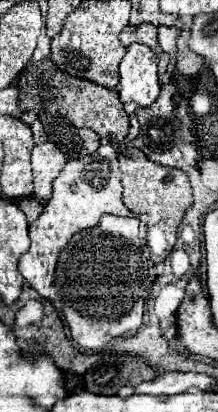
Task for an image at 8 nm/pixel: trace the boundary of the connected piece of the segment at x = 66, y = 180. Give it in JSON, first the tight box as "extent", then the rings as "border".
{"extent":[18,150,132,310],"border":[[[96,150],[94,156],[84,156],[76,160],[68,160],[60,176],[54,180],[54,194],[44,206],[44,212],[30,224],[30,250],[20,256],[18,270],[24,280],[46,300],[50,300],[56,310],[60,304],[60,296],[54,290],[54,270],[60,250],[66,242],[80,230],[92,228],[98,224],[102,214],[116,214],[116,216],[132,216],[132,212],[122,204],[122,186],[120,186],[122,172],[118,168],[116,152]]]}

